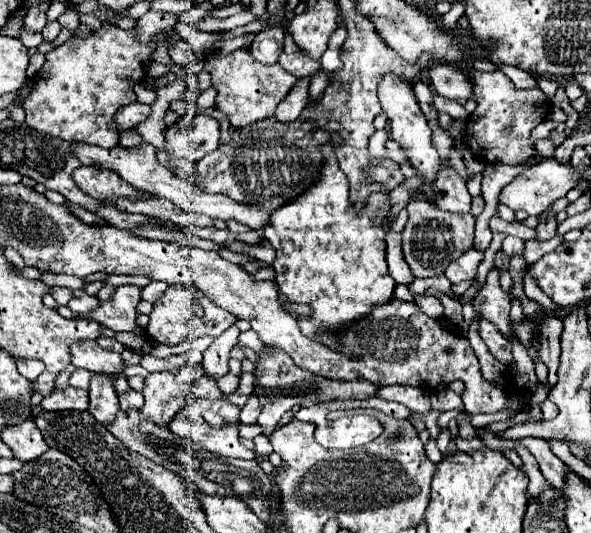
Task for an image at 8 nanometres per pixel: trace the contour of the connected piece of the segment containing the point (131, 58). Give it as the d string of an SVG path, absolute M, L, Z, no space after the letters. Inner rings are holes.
M105 23L99 31L91 33L87 39L71 37L61 47L47 53L47 67L41 67L39 73L35 75L33 89L29 97L23 101L25 123L43 135L61 137L65 141L81 141L105 149L115 147L119 143L119 131L111 123L113 115L119 107L129 105L137 99L133 87L129 85L129 79L141 81L141 77L145 75L145 67L149 65L149 55L155 49L157 41L163 37L165 35L159 35L153 43L141 45L133 39L133 29L123 31L111 23Z

